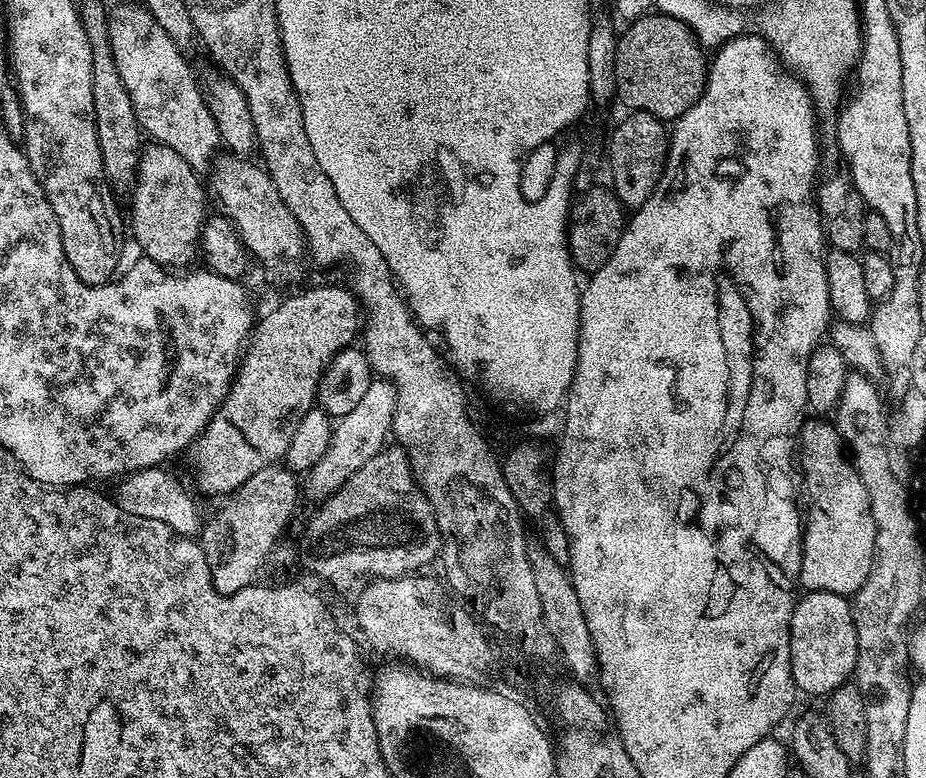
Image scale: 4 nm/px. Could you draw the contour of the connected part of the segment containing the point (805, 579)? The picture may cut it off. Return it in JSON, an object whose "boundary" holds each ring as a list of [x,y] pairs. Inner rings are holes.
{"boundary":[[[822,418],[807,419],[800,430],[801,458],[807,475],[810,514],[805,519],[799,585],[805,591],[852,596],[864,584],[876,553],[878,527],[864,479],[849,456],[835,425]]]}

